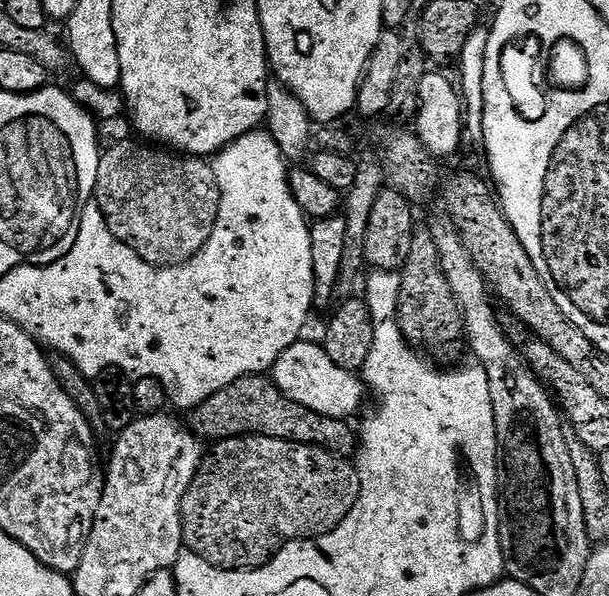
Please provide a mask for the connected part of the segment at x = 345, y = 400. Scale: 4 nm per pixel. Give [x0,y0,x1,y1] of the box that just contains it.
[269,339,364,419]

